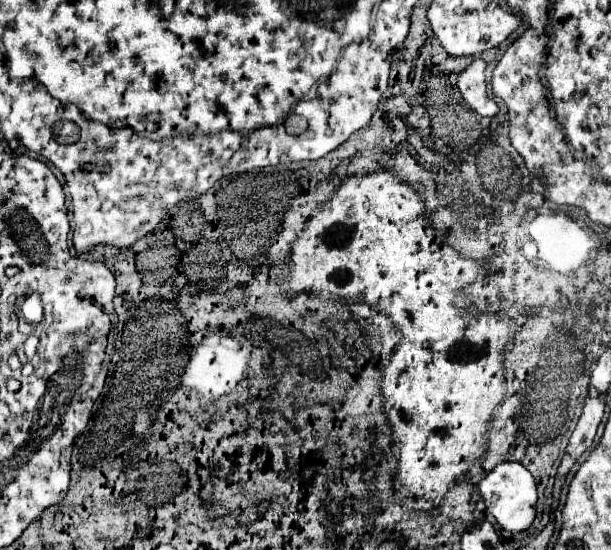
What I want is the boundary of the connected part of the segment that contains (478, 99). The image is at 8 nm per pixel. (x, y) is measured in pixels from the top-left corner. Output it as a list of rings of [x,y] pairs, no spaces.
[[[474,60],[470,66],[466,66],[462,72],[456,74],[456,86],[474,112],[478,112],[480,116],[494,116],[498,112],[498,106],[486,94],[484,68],[486,68],[484,60]]]

